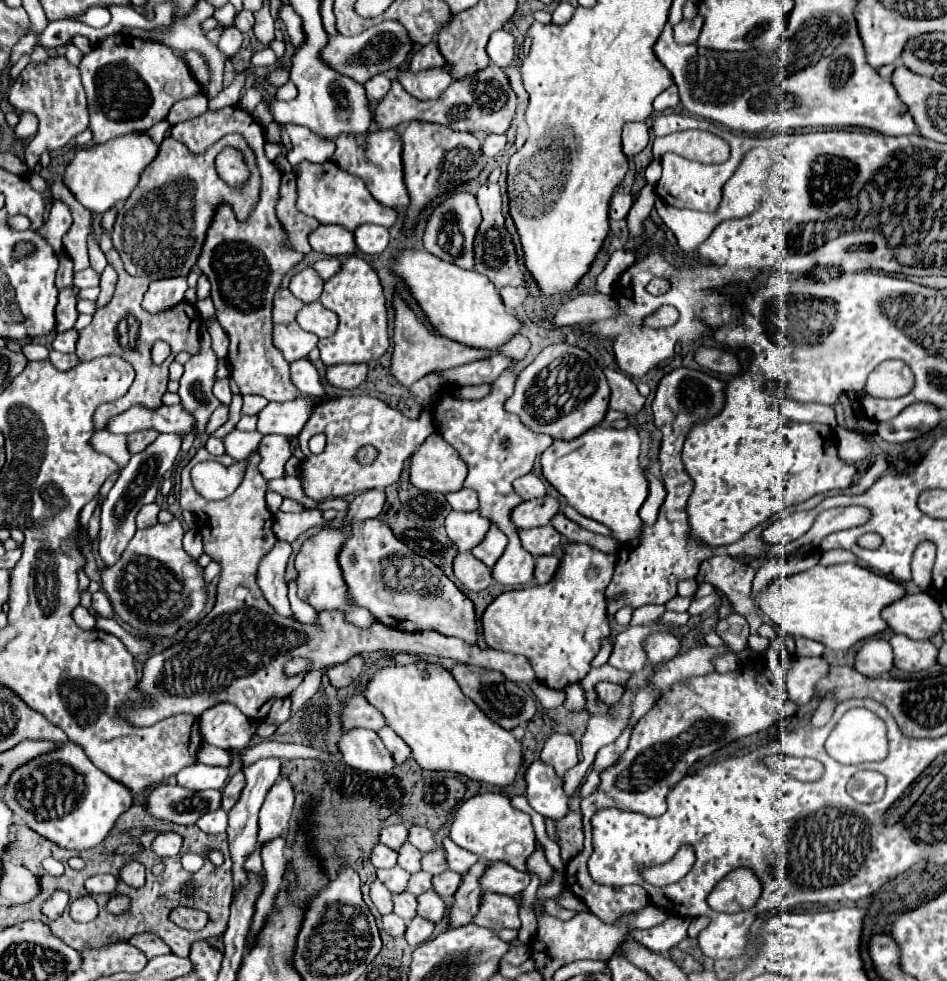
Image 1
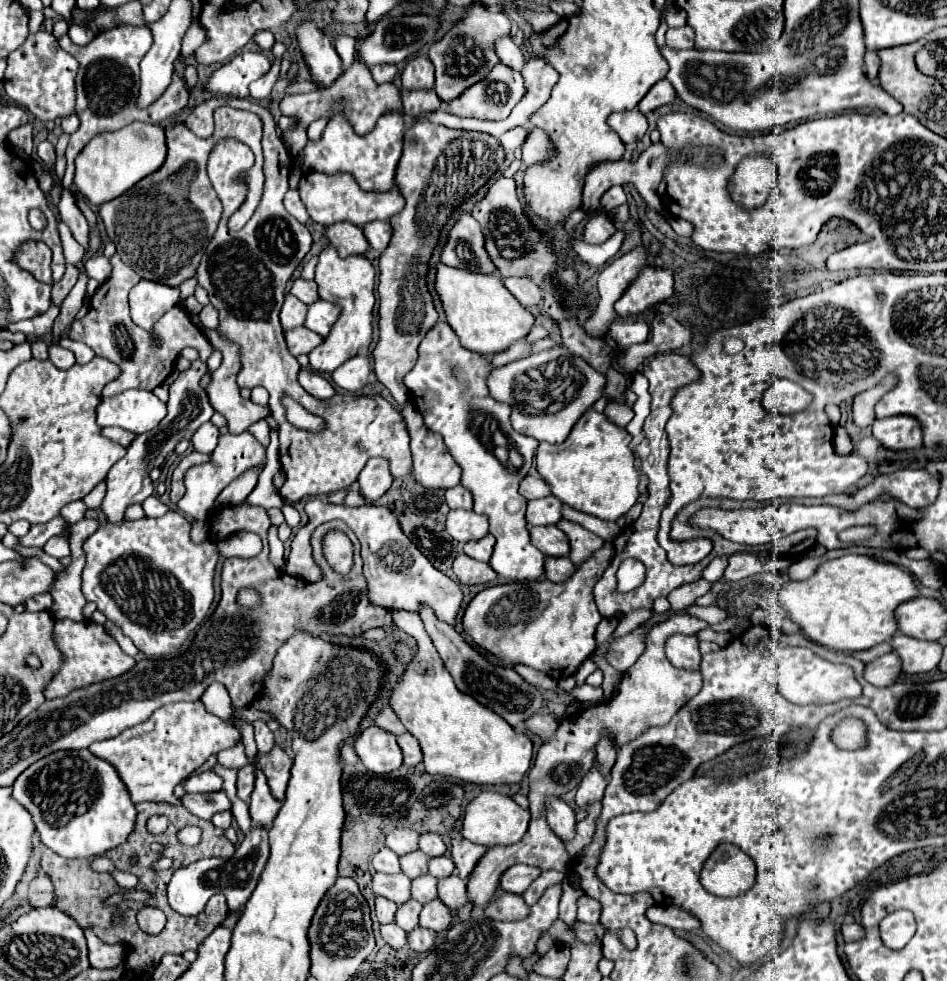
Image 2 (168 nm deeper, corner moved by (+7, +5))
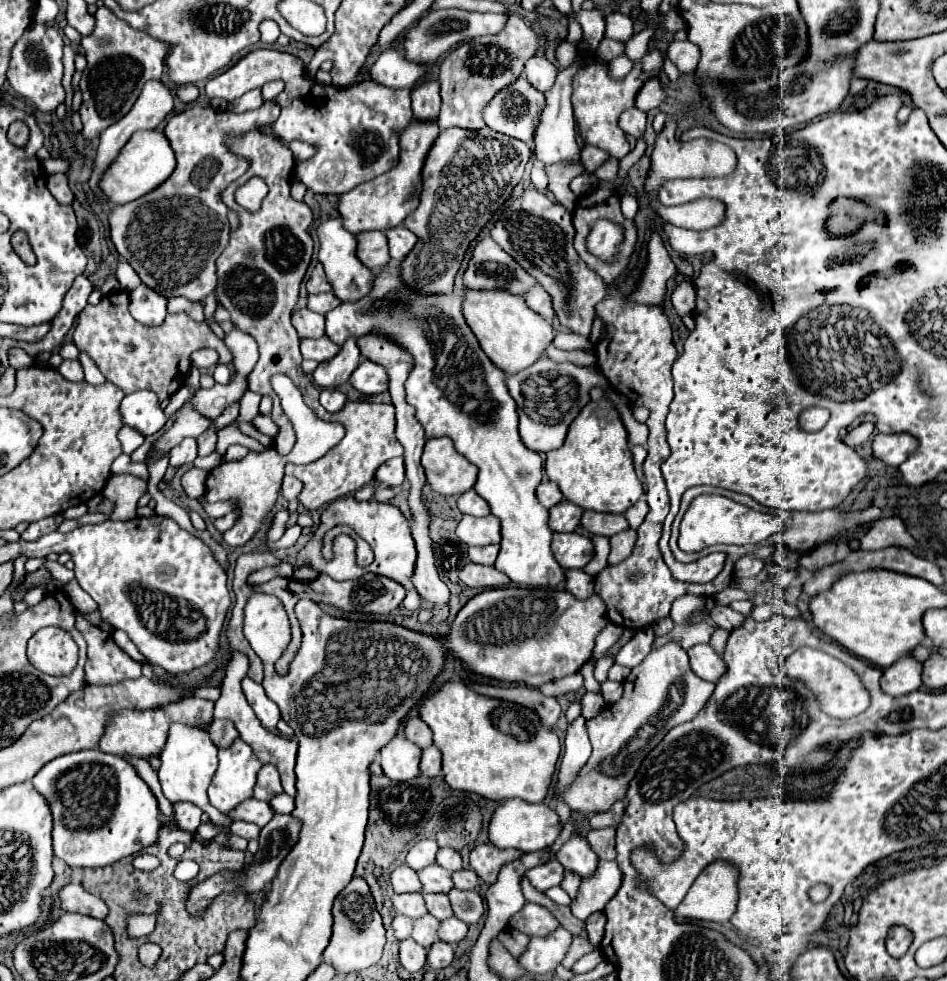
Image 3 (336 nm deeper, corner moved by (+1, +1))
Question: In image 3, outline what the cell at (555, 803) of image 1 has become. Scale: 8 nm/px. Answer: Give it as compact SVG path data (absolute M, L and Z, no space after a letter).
M576 834L560 848L560 852L556 854L556 860L566 870L578 874L580 878L592 876L592 872L596 870L596 864L598 864L598 856L592 852L586 838L576 836Z

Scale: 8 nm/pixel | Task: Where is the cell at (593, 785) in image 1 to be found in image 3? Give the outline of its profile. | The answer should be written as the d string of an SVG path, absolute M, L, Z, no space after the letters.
M600 828L600 830L588 832L588 844L598 854L600 860L614 860L616 858L614 836L616 836L616 828Z

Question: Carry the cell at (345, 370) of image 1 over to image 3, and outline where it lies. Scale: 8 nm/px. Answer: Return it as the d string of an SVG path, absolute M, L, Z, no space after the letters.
M364 360L350 376L350 382L362 394L380 394L388 390L388 374L380 364Z

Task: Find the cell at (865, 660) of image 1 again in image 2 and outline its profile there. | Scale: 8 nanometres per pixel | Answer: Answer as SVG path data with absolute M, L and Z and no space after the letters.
M894 652L878 656L876 660L872 660L864 666L864 678L866 678L866 682L870 682L874 686L894 684L898 674L900 674L900 658Z

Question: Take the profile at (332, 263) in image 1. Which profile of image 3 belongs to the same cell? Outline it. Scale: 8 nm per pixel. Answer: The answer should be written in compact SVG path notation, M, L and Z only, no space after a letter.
M320 262L314 266L306 288L308 288L308 294L320 294L320 292L330 292L332 290L330 282L326 280L326 274L324 274L324 268L322 268Z

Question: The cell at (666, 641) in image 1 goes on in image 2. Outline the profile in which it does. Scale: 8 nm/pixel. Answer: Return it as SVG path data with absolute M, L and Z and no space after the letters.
M674 634L674 636L670 636L670 638L666 640L664 652L666 652L666 658L668 658L676 668L698 670L700 652L698 652L698 638L696 638L696 636Z

